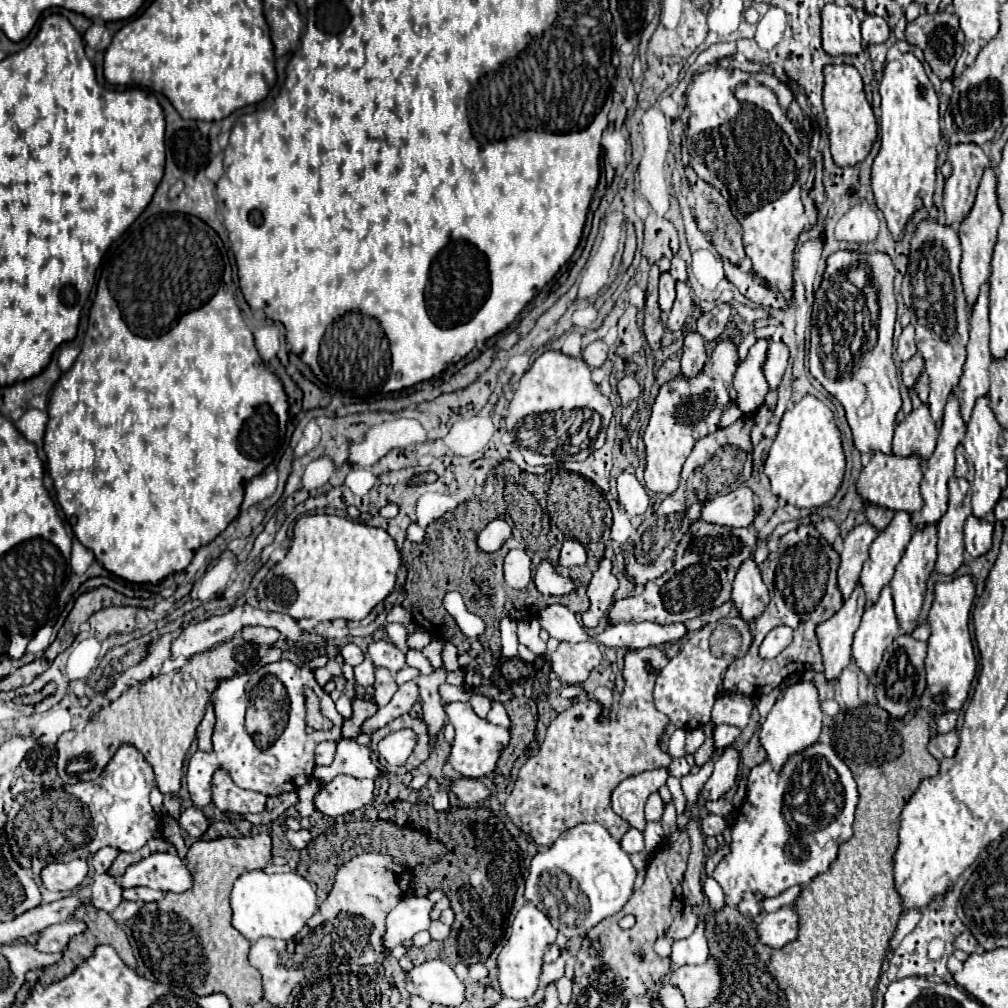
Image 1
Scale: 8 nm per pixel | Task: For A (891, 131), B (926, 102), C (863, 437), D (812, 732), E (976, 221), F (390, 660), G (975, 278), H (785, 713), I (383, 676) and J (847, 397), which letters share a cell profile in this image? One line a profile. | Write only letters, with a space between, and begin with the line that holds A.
A B
C J
D H
E G
F
I

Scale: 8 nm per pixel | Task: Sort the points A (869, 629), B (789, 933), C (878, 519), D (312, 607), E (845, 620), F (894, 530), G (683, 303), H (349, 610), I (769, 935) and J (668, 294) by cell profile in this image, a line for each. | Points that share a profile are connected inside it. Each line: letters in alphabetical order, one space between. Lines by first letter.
A
B I
C
D H
E
F
G
J

